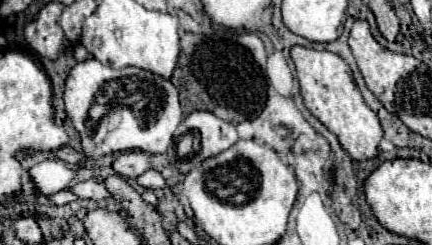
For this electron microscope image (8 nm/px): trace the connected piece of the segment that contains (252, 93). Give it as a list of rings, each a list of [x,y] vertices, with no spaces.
[[[190,32],[182,34],[180,38],[180,58],[170,80],[180,92],[182,108],[188,112],[202,108],[232,124],[256,118],[264,110],[268,82],[246,48],[230,40],[208,38]]]

